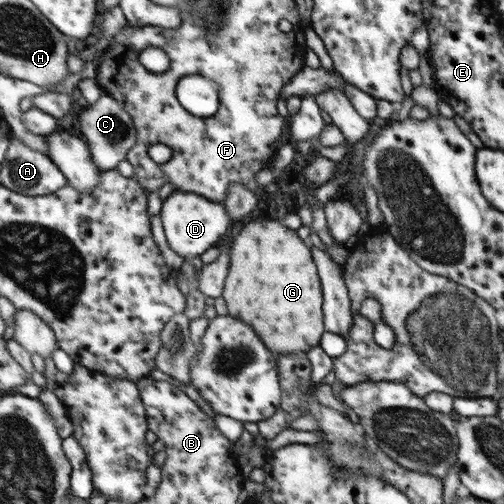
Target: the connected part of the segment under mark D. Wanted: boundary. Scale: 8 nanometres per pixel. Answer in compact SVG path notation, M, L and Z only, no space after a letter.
M174 191L163 200L160 218L170 248L184 259L200 257L228 230L229 209L193 192Z

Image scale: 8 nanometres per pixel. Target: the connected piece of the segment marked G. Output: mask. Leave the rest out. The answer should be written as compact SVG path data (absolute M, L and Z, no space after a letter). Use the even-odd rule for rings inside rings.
M276 219L250 221L232 242L232 262L224 294L228 314L254 324L266 336L269 349L279 354L308 352L321 343L323 286L310 248L294 230Z

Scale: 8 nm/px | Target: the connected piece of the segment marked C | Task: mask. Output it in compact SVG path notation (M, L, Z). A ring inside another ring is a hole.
M102 90L100 98L94 104L88 104L80 113L82 135L86 137L93 163L100 171L112 170L128 159L129 151L137 143L136 125L133 117L126 109L114 100L107 92Z

